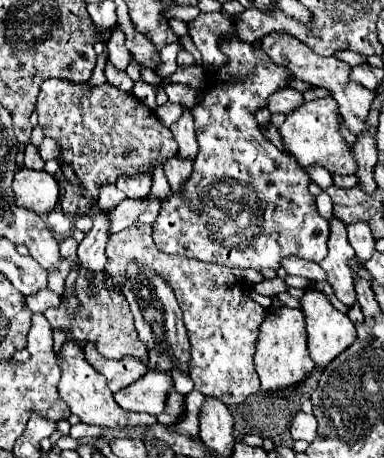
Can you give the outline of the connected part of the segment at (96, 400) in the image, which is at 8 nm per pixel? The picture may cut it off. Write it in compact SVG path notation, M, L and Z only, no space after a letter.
M67 340L61 350L57 352L57 364L61 366L61 380L59 380L59 398L69 406L71 414L79 416L81 422L85 424L97 424L97 426L109 426L111 430L121 430L127 424L139 424L139 426L153 426L157 424L155 416L149 414L139 414L139 412L129 412L123 410L115 400L113 392L109 390L105 378L85 362L85 350L73 340Z

